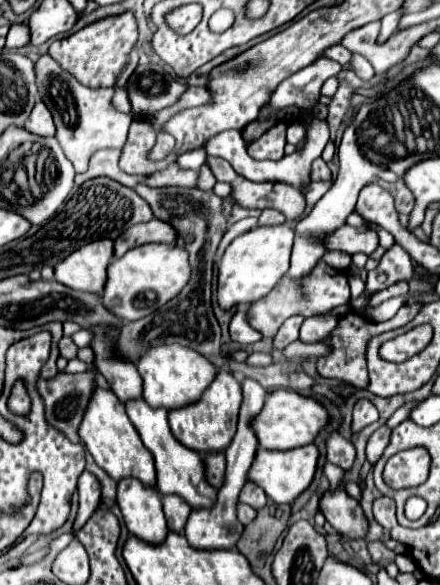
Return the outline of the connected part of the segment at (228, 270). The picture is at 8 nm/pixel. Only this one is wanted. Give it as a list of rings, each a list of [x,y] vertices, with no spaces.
[[[287,223],[271,225],[271,227],[255,227],[237,239],[225,249],[221,267],[219,267],[219,287],[217,299],[223,309],[241,303],[255,303],[265,297],[287,273],[289,259],[293,249],[293,229]]]

